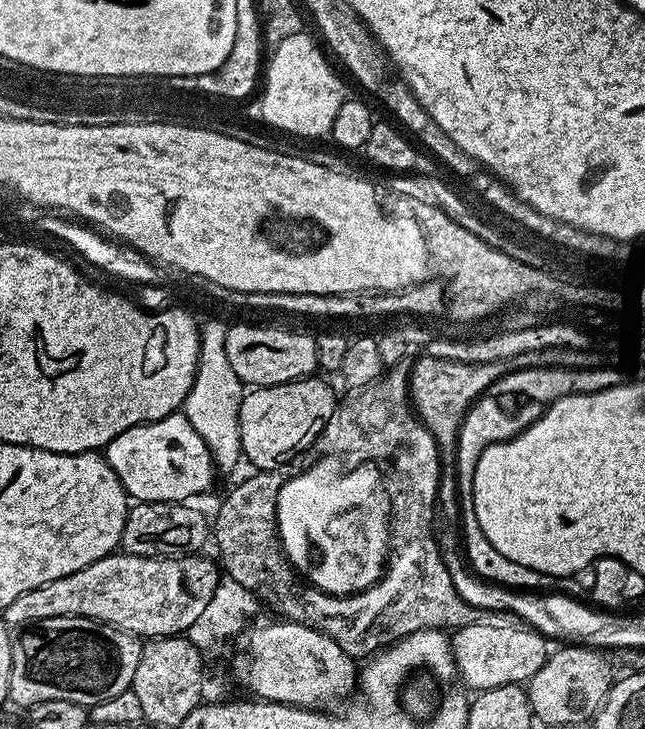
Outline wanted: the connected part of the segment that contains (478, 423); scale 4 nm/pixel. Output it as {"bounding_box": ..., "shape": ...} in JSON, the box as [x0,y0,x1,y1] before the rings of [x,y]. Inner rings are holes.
{"bounding_box":[456,394,550,590],"shape":[[[485,394],[472,404],[471,410],[466,414],[466,418],[460,427],[458,442],[456,443],[456,482],[462,486],[461,511],[462,511],[462,539],[464,541],[464,551],[472,548],[472,555],[468,557],[468,562],[472,566],[473,572],[482,577],[483,580],[490,580],[493,584],[502,584],[506,588],[513,590],[544,590],[550,584],[550,577],[542,574],[538,570],[530,570],[530,566],[518,566],[518,562],[510,562],[482,534],[482,526],[478,526],[478,514],[474,514],[474,470],[478,458],[490,446],[501,444],[504,440],[512,440],[519,432],[532,424],[539,418],[541,409],[535,408],[532,404],[525,404],[513,410],[511,407],[502,405],[495,400],[492,395]]]}

